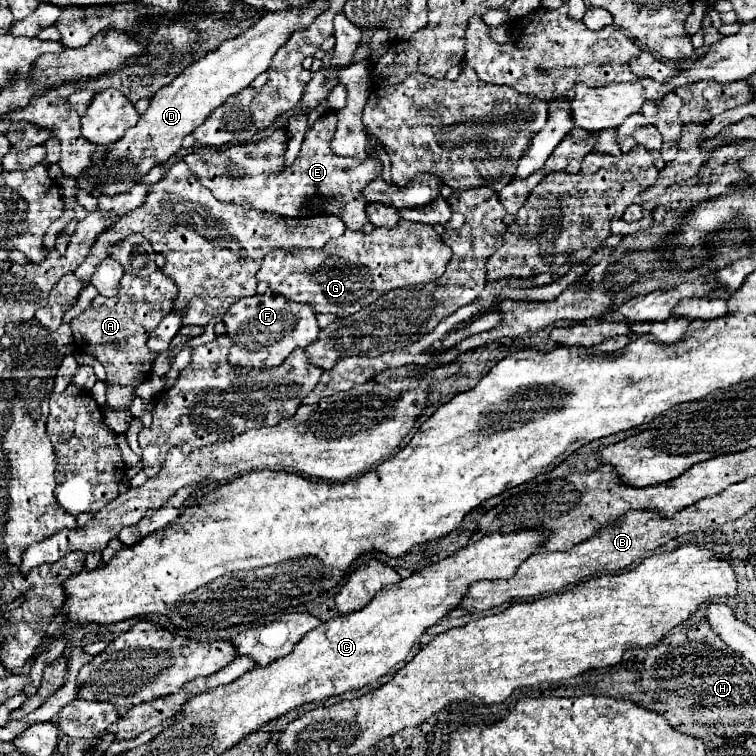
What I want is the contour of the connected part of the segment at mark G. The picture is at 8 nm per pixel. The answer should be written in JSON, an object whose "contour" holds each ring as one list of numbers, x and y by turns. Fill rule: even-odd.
{"contour":[[402,220,394,228,376,228,372,234,346,230,340,238,336,238,336,242,328,242,328,246,320,250,296,250,296,254,290,254,286,250,272,250,264,258,256,280,266,282,270,290,294,302,310,302,316,312,330,312,340,318,346,318,368,306,370,302,376,302,384,292,392,288,416,286,438,280,444,274,444,268,450,258,452,250,440,240,440,236,430,224]]}

